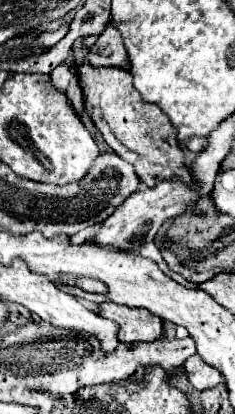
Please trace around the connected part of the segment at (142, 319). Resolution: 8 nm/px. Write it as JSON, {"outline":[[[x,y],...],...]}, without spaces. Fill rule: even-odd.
{"outline":[[[104,302],[98,304],[98,314],[102,314],[102,318],[108,318],[120,326],[118,330],[120,342],[152,342],[164,332],[160,318],[150,314],[146,308],[130,308],[114,302]],[[136,336],[144,340],[136,340]]]}

